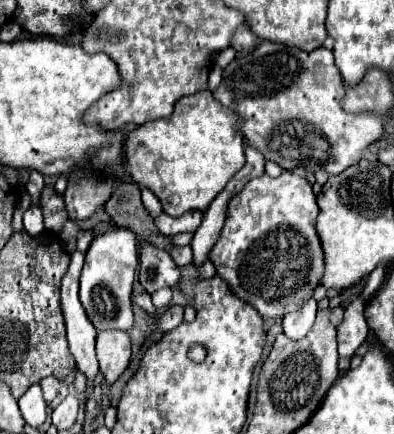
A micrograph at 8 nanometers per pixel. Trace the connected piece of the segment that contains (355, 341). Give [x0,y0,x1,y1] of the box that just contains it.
[337,294,367,358]

